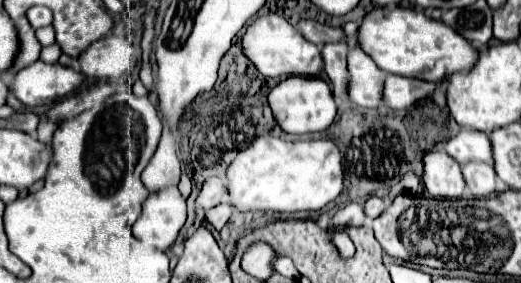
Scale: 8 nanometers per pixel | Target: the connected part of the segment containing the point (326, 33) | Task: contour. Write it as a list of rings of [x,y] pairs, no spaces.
[[[299,21],[299,27],[301,27],[303,37],[307,41],[319,45],[319,47],[327,45],[329,41],[345,41],[349,47],[359,47],[357,35],[345,37],[345,33],[343,33],[341,27],[327,27],[327,25],[321,25],[317,21]]]

